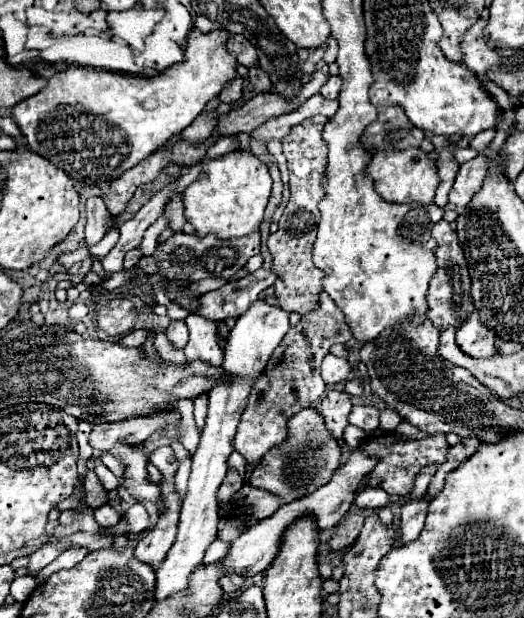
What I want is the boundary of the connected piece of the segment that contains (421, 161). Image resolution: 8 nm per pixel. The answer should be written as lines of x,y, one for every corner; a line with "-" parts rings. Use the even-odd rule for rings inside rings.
408,147
404,151
400,151
400,149
378,151
368,165
368,173
374,179
376,191
390,203
422,203
422,205
428,205
428,203
432,203
434,191
440,183
436,161
432,161
428,157
428,153
424,153
420,147

